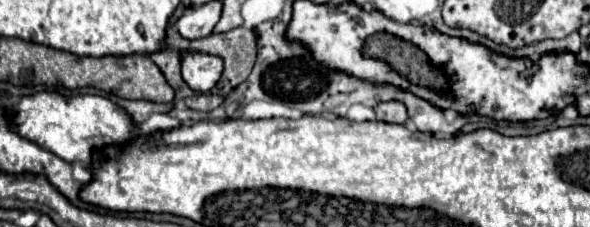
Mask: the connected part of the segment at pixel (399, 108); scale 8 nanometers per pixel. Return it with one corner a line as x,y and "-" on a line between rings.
388,101
388,103
380,103
376,109
376,119
384,121
384,123
396,123
396,125
404,125
408,121
408,113
406,107
398,101

